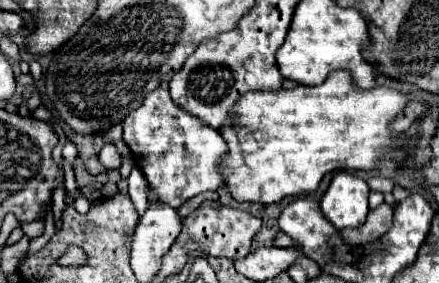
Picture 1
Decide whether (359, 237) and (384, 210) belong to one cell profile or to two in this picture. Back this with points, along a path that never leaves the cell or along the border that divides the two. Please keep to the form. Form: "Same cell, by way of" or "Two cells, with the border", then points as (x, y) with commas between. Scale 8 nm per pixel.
Same cell, by way of (371, 226)

